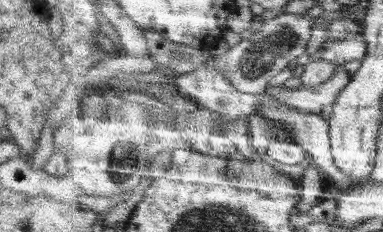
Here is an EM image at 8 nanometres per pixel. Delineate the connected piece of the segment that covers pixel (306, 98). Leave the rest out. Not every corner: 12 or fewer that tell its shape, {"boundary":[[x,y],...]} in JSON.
{"boundary":[[345,66],[317,87],[268,91],[297,110],[323,114],[353,81]]}

